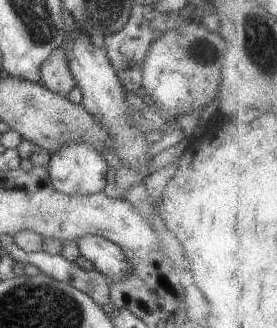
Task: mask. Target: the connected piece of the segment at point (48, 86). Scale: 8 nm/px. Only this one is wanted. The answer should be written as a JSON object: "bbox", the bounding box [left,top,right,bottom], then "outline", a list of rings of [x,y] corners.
{"bbox":[39,47,76,96],"outline":[[[62,47],[55,48],[40,65],[39,84],[46,90],[66,96],[76,85],[67,67],[67,58]]]}

